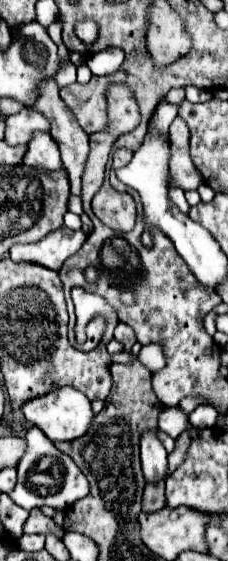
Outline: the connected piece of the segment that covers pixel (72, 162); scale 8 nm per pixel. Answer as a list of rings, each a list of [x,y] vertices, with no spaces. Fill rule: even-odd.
[[[46,80],[42,84],[40,90],[40,98],[34,104],[34,110],[38,110],[40,114],[44,114],[50,120],[50,136],[56,140],[56,144],[60,146],[62,152],[62,162],[66,164],[68,176],[70,176],[70,186],[72,186],[72,194],[80,196],[82,194],[82,172],[90,154],[90,144],[88,144],[88,134],[82,132],[82,128],[78,126],[78,122],[74,120],[74,114],[70,114],[70,110],[66,108],[66,104],[62,102],[60,94],[58,94],[58,86],[56,80]]]

